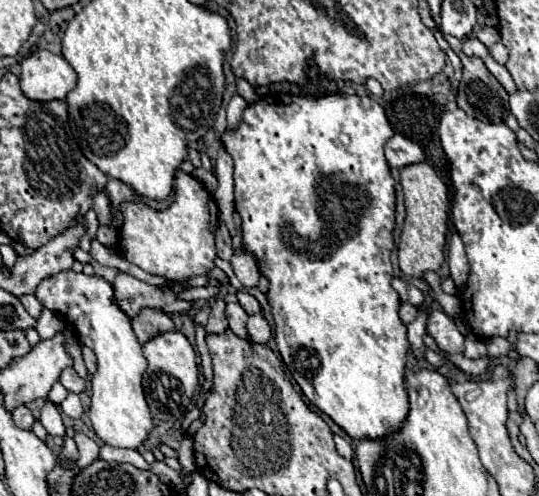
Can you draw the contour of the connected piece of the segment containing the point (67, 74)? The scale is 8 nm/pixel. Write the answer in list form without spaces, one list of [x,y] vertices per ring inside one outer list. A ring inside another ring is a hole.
[[[35,51],[21,61],[21,91],[31,101],[55,101],[75,87],[77,73],[69,63],[51,51]]]

